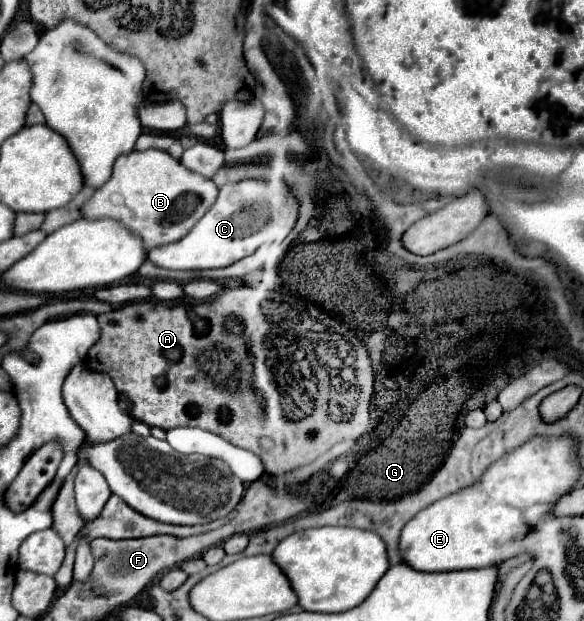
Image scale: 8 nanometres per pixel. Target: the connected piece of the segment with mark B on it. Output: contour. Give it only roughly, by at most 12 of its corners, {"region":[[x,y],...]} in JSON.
{"region":[[131,151],[83,205],[149,251],[185,237],[219,189],[167,151]]}

